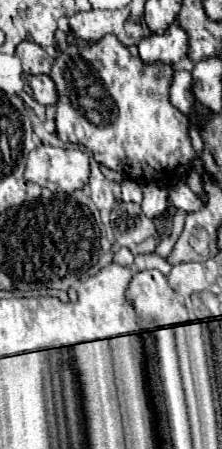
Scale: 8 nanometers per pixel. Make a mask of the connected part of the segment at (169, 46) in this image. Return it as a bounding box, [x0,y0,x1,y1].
[138,21,188,63]

